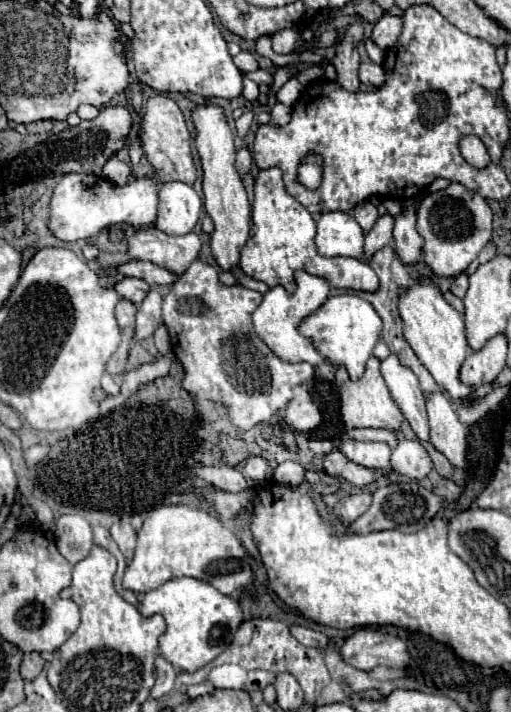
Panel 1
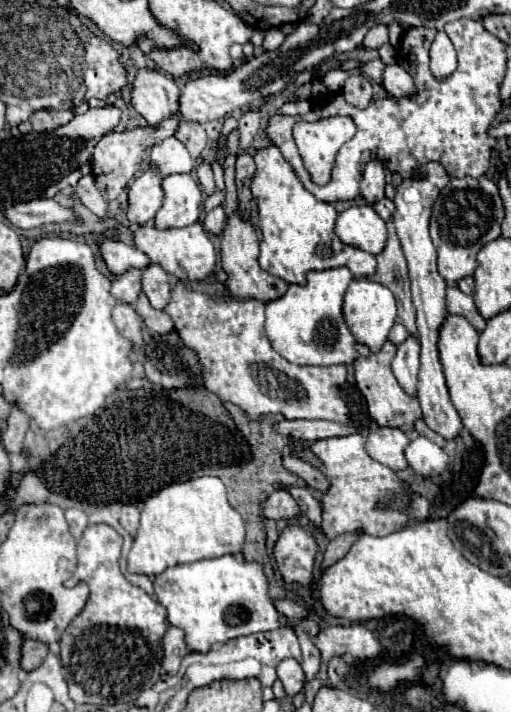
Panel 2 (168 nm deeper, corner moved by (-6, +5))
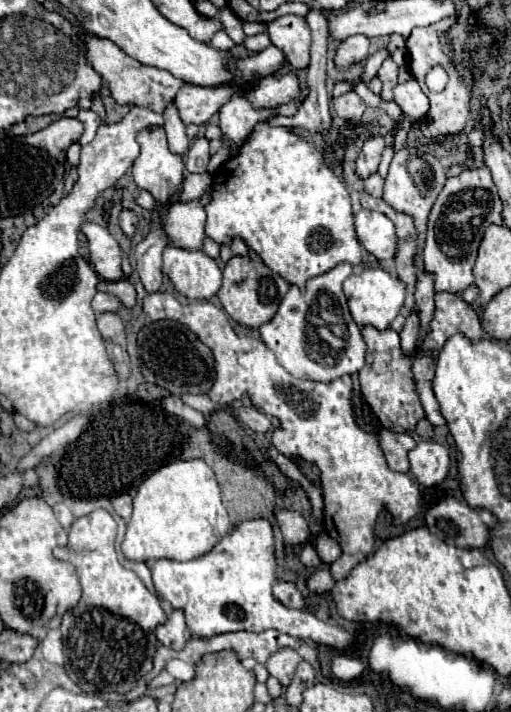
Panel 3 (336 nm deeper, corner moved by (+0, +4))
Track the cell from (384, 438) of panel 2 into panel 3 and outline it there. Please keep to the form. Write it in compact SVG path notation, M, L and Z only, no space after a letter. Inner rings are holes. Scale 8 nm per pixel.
M382 429L378 433L378 443L380 443L380 449L390 469L400 471L400 473L406 473L410 469L406 455L416 445L416 441L408 433L396 433L396 431Z

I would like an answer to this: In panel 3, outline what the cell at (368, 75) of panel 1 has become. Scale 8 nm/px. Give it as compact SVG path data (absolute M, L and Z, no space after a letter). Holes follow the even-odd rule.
M410 79L406 83L396 83L394 101L412 121L428 113L428 97L422 93L416 79Z

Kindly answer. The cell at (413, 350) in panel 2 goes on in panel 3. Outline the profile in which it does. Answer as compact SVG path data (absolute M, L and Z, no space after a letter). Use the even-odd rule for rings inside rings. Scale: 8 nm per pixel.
M412 311L406 317L406 325L400 331L400 343L402 343L402 351L406 357L410 357L416 349L416 339L418 339L418 315L416 311Z

